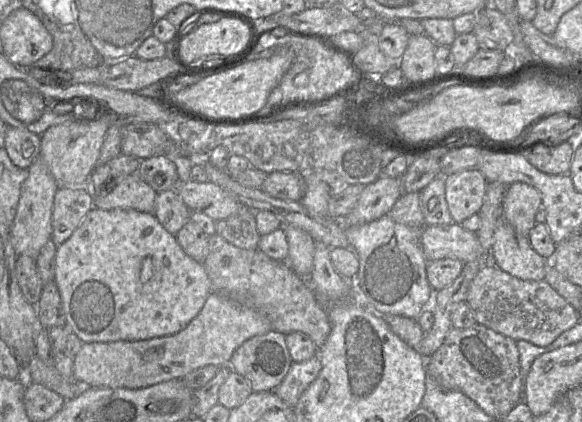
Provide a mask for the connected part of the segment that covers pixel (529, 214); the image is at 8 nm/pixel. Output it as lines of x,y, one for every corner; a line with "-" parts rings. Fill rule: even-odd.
515,182
507,187
504,194
502,217
517,233
528,237
536,225
535,216
541,204
541,194
536,188

